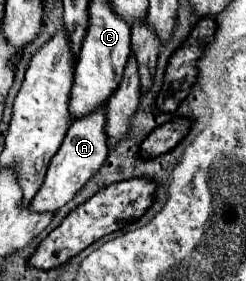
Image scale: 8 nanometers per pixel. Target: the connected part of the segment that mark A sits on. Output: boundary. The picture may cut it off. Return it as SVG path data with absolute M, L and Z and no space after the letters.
M98 105L92 113L74 119L74 123L70 125L64 143L60 145L58 153L52 157L46 179L40 187L40 191L34 195L30 207L32 211L56 211L62 205L66 205L74 193L78 193L78 189L92 177L92 173L96 173L96 169L100 169L100 165L106 161L108 157L108 137L106 137L106 105Z

